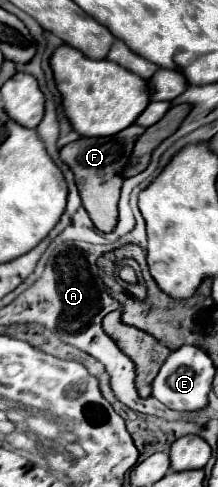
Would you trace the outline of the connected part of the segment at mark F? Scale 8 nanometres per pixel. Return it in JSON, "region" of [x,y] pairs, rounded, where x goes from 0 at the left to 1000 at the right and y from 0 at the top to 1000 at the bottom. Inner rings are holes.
{"region":[[[610,257],[509,281],[381,281],[280,306],[280,326],[344,355],[381,425],[463,478],[500,478],[537,462],[537,413],[564,380],[555,343],[573,343],[573,326],[592,326],[592,310],[610,310],[610,294],[628,294],[628,277],[647,277],[647,269],[665,269],[647,257]]]}

